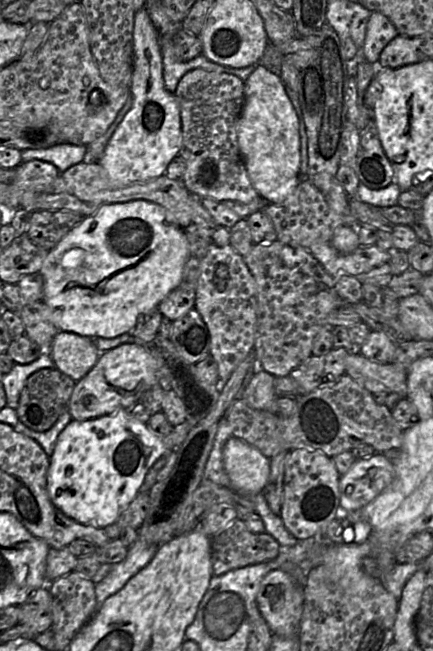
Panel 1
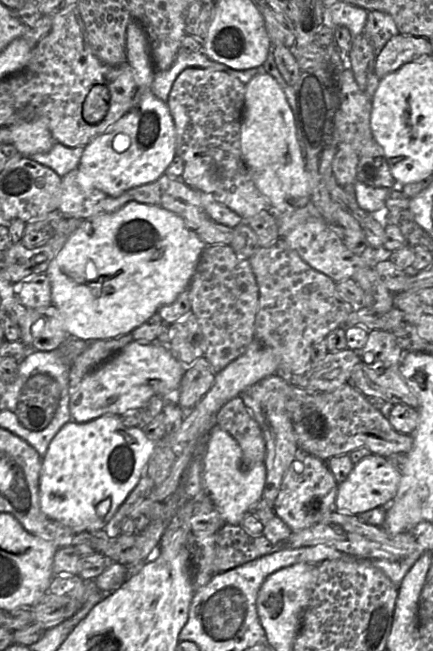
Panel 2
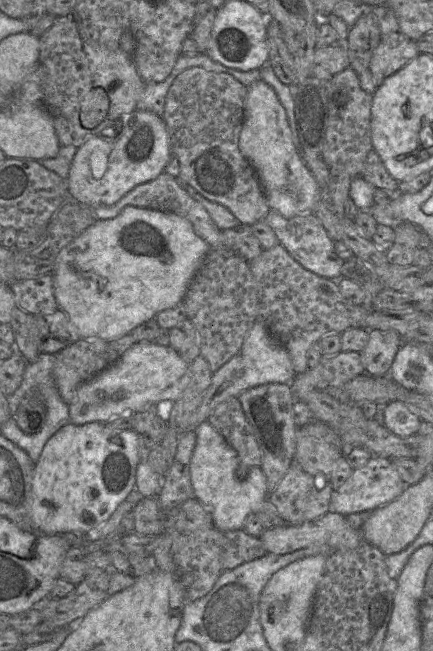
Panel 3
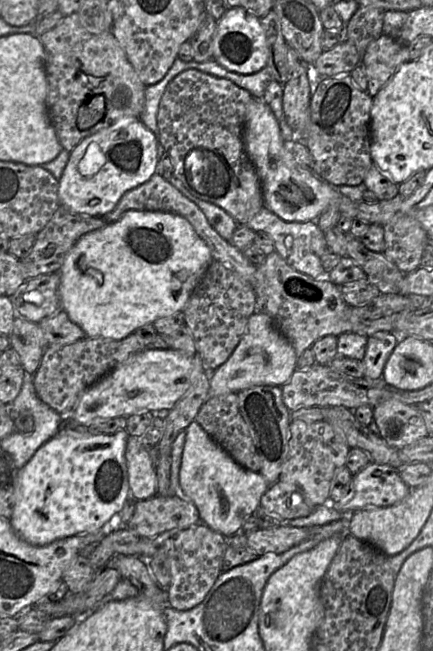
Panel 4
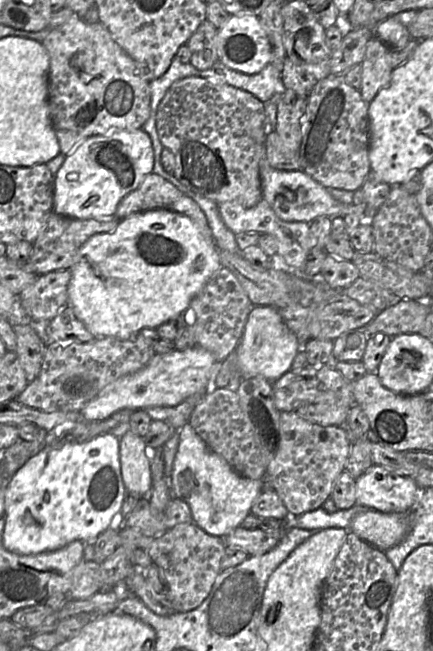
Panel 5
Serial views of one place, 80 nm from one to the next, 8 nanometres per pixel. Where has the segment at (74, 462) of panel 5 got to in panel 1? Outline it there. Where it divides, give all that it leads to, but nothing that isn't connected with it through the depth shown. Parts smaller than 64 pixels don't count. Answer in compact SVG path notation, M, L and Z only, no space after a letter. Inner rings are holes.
M119 409L107 415L91 418L88 420L73 420L65 426L57 437L52 455L49 457L49 467L46 475L46 485L49 497L53 505L71 519L96 528L104 528L116 521L118 516L126 509L128 504L133 500L139 492L144 477L153 463L165 452L163 448L165 435L155 435L151 433L146 424L135 419L130 409Z

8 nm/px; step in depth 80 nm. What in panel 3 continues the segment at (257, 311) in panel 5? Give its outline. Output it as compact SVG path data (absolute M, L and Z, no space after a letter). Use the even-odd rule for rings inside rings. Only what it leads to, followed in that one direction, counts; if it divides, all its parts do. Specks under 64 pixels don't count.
M257 319L248 331L240 351L212 374L211 384L201 403L188 420L188 429L193 431L207 421L217 405L238 397L249 388L267 383L290 383L296 375L292 360L283 345L270 333L263 321Z

